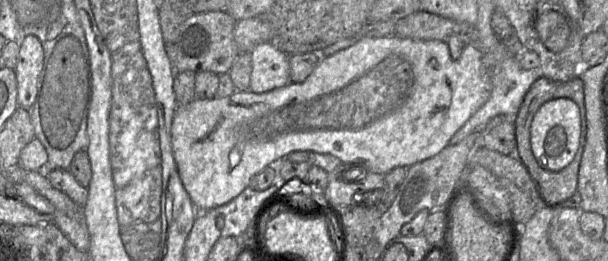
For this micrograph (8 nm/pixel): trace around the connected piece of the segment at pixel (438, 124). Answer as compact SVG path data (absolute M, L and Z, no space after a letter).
M397 35L362 38L352 46L331 56L321 57L312 73L301 83L289 82L287 85L264 93L250 90L236 90L223 98L195 98L186 105L178 105L173 115L171 126L171 145L178 174L191 201L198 211L208 211L224 205L249 187L252 178L270 165L276 165L295 150L327 153L341 160L344 164L365 168L369 172L386 175L397 167L410 167L415 163L429 159L449 145L450 139L468 121L468 119L488 100L491 93L491 81L482 65L483 53L475 46L463 47L458 59L453 59L448 44L441 40L419 40L403 38Z

